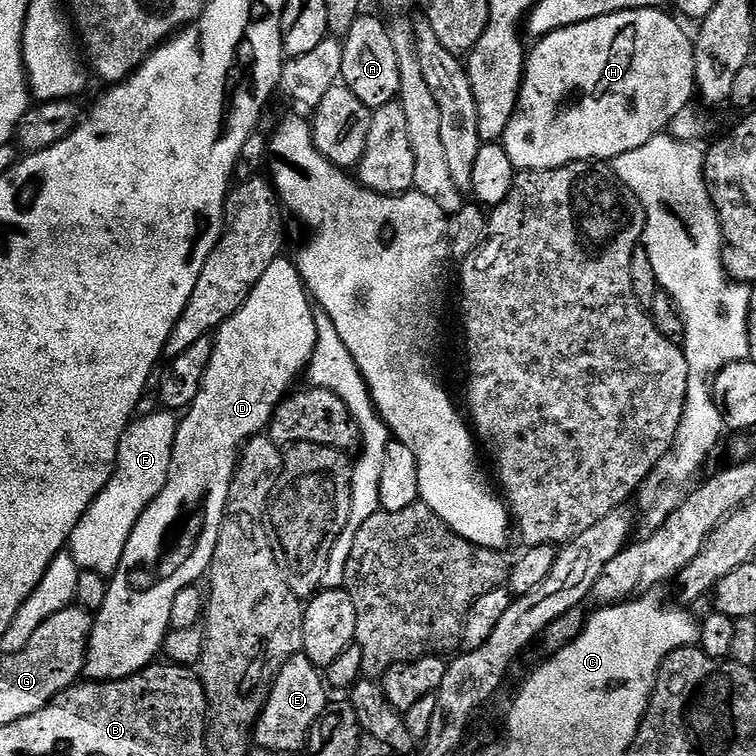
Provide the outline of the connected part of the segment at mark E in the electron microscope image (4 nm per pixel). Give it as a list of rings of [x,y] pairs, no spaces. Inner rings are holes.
[[[303,654],[290,658],[286,666],[276,676],[276,684],[268,695],[264,712],[256,723],[254,740],[260,748],[270,750],[274,754],[280,752],[296,752],[305,747],[308,734],[316,721],[330,703],[330,697],[324,693],[324,680],[318,669]]]

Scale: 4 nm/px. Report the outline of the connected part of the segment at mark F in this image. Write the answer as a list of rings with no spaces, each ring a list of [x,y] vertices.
[[[159,411],[149,416],[141,415],[129,424],[120,443],[116,469],[110,482],[100,491],[86,514],[82,514],[78,526],[74,526],[67,551],[71,552],[74,562],[83,571],[97,572],[109,578],[116,573],[138,518],[142,518],[150,502],[154,502],[166,486],[172,473],[172,451],[178,420],[171,411]]]

